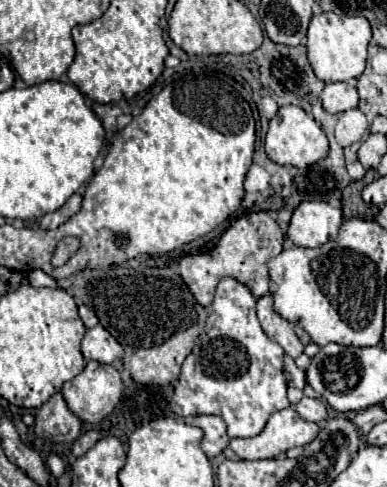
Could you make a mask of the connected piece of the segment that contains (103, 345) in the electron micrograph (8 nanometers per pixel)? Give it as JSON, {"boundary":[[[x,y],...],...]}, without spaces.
{"boundary":[[[96,325],[88,329],[82,339],[82,355],[98,363],[112,363],[114,359],[122,357],[124,351],[122,345],[102,325]]]}

